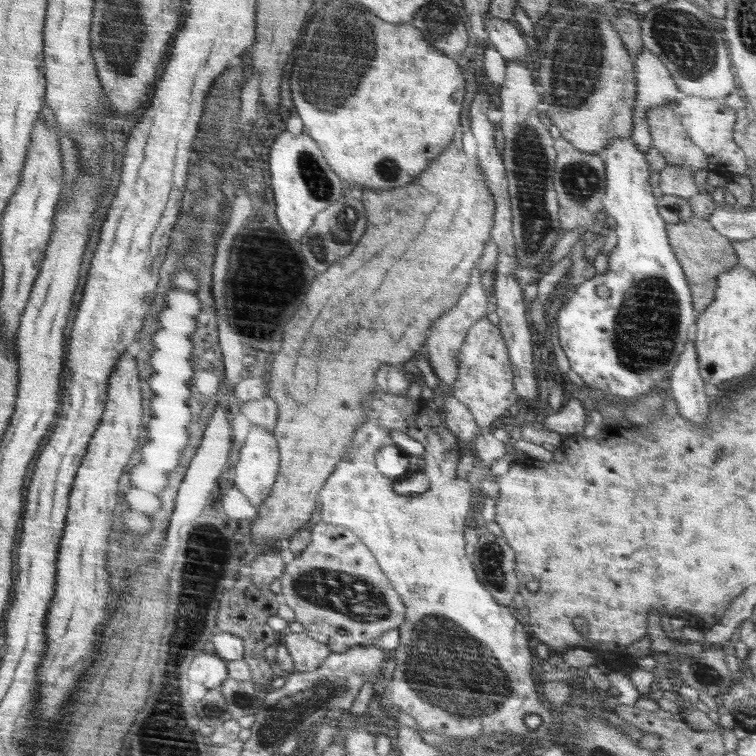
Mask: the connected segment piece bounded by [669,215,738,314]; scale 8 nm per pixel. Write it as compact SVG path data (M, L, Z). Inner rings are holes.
M694 215L687 221L671 224L669 235L673 252L678 252L677 260L682 260L681 268L686 268L685 276L690 276L689 288L694 288L694 310L702 314L715 299L718 277L730 271L734 265L738 265L732 241L718 233L708 218L699 215Z

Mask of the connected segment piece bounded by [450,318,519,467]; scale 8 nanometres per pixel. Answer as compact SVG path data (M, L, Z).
M482 318L473 324L467 332L464 344L460 347L457 362L459 367L456 380L450 387L451 394L473 413L479 431L473 441L472 450L490 467L506 453L504 442L496 439L492 434L491 424L499 419L519 397L513 388L514 376L511 362L499 327L494 326L488 318Z

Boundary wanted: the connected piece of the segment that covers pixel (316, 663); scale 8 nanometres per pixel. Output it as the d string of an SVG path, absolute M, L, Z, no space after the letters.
M285 632L280 636L280 639L289 650L296 671L316 670L332 654L329 645L312 639L306 632Z

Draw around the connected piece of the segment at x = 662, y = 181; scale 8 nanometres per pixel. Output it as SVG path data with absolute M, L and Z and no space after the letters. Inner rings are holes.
M668 164L660 172L659 187L663 194L672 194L689 199L696 196L701 188L694 183L694 172L688 166L672 166Z

